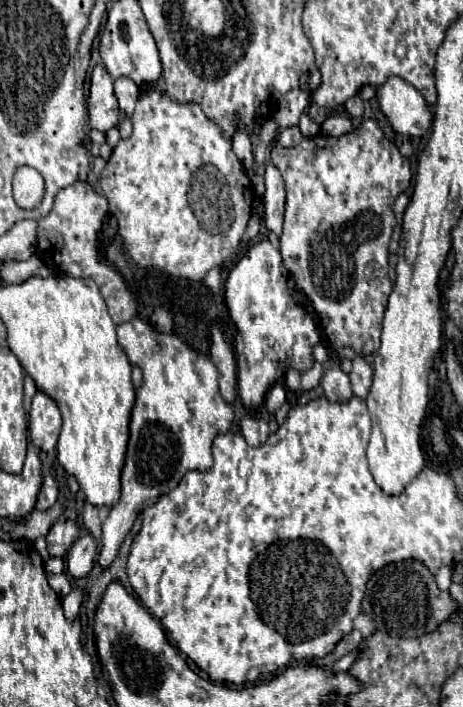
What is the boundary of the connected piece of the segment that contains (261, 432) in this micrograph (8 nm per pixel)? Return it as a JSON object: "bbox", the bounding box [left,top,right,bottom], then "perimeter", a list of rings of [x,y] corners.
{"bbox":[240,416,268,446],"perimeter":[[[246,416],[246,418],[242,418],[240,428],[242,428],[242,434],[250,446],[260,446],[268,436],[268,424],[262,418]]]}

